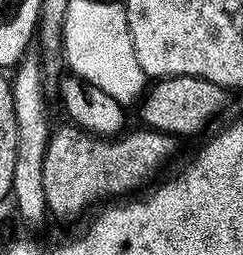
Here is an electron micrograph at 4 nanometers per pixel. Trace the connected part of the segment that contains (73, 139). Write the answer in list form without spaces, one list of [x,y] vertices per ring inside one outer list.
[[[64,122],[57,132],[55,129],[48,137],[46,158],[42,162],[42,190],[46,190],[49,213],[60,220],[72,220],[75,216],[82,215],[91,204],[99,205],[109,198],[128,198],[147,189],[157,179],[155,176],[167,166],[168,159],[175,154],[178,140],[167,132],[155,132],[154,129],[143,126],[137,129],[137,132],[128,130],[111,138],[95,136],[85,128],[77,128],[71,122]]]

